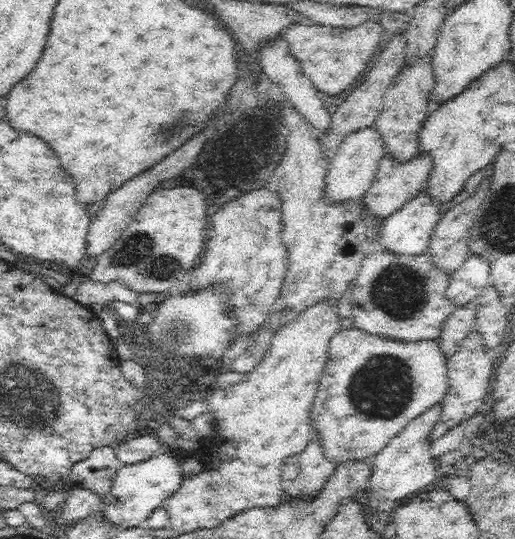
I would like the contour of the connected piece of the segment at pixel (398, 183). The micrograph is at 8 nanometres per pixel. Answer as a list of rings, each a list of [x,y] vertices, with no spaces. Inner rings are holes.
[[[420,151],[412,159],[402,161],[393,153],[384,154],[378,163],[376,175],[370,189],[364,193],[363,202],[379,217],[388,217],[406,205],[420,190],[426,187],[434,167],[434,156],[427,151]]]

